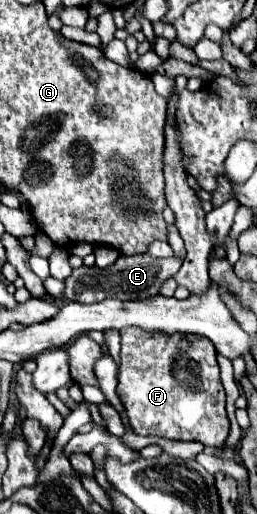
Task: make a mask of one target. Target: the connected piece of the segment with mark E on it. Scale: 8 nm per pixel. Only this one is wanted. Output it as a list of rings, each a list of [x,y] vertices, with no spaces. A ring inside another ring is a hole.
[[[133,254],[133,256],[119,256],[117,262],[109,268],[97,268],[97,266],[81,266],[71,272],[71,276],[65,280],[63,298],[69,298],[73,302],[81,304],[93,304],[101,302],[105,298],[119,298],[119,300],[137,300],[137,298],[151,298],[159,294],[161,284],[175,276],[181,268],[181,260],[171,258],[153,258],[147,254]]]

